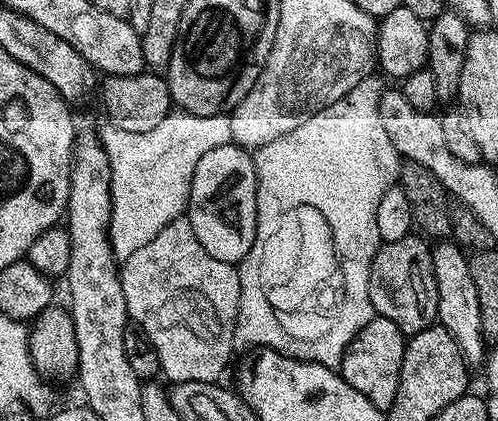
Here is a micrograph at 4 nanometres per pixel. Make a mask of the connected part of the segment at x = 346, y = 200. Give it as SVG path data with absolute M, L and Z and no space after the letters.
M366 77L358 81L355 89L347 93L339 101L335 101L327 109L307 117L303 125L291 129L291 133L283 133L275 141L267 141L267 145L256 148L255 162L257 164L257 239L251 245L247 257L239 264L239 309L237 310L237 328L235 329L234 344L238 348L260 349L272 347L286 355L312 359L314 363L321 363L325 367L336 368L341 362L349 341L357 336L357 331L367 325L375 317L371 297L369 296L369 274L377 248L381 246L379 225L375 225L375 213L379 209L379 201L387 189L391 189L398 182L403 160L397 154L395 145L391 145L391 137L387 137L387 129L383 129L383 121L379 117L379 97L383 84L374 77Z

